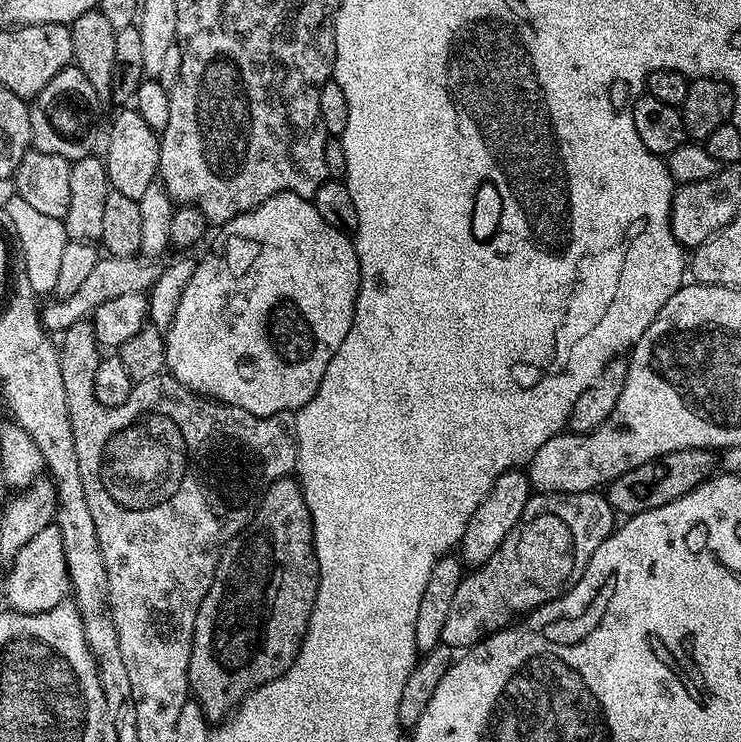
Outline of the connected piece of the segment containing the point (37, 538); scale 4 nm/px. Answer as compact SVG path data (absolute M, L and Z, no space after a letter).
M50 523L46 530L38 530L26 546L11 559L12 570L8 574L7 607L14 612L42 614L54 610L54 606L65 603L70 596L66 550L62 546L62 534L56 523Z

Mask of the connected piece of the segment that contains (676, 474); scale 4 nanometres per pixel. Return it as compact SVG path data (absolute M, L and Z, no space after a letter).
M691 448L659 456L645 464L635 464L633 468L626 470L626 474L614 478L607 485L608 502L616 514L635 514L666 506L666 502L682 498L682 494L694 490L709 479L713 471L712 456L713 453L707 448Z

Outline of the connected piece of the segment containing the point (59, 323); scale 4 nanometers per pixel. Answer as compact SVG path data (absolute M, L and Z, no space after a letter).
M143 254L118 258L117 256L105 255L94 266L94 270L82 282L74 294L63 298L52 298L47 305L42 308L42 319L45 328L52 334L63 334L66 329L78 320L91 317L102 302L110 302L110 298L118 298L122 294L147 293L151 289L152 283L160 276L161 265L155 259L149 258Z

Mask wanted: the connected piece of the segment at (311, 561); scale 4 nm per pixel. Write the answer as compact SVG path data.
M296 478L275 480L264 491L252 520L231 542L224 545L214 574L214 582L202 598L202 606L194 622L188 687L196 703L202 706L209 722L220 722L266 682L286 674L300 652L316 595L320 589L320 567L312 545L312 519L306 498Z

